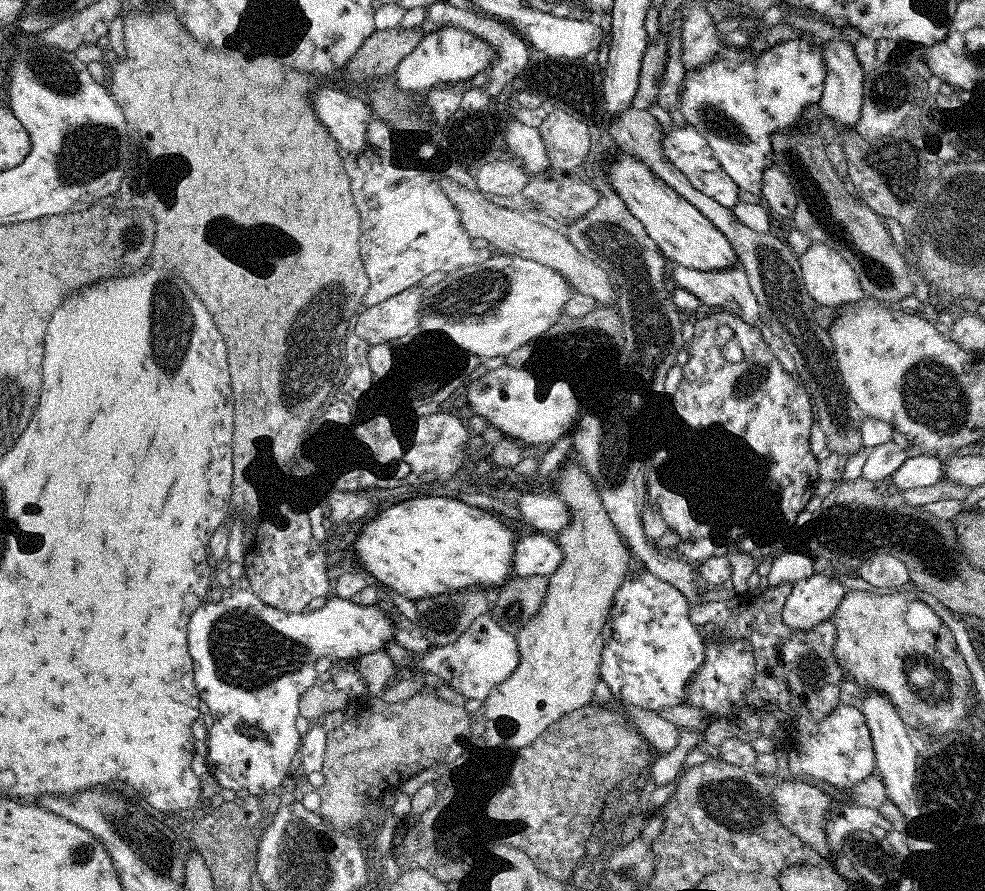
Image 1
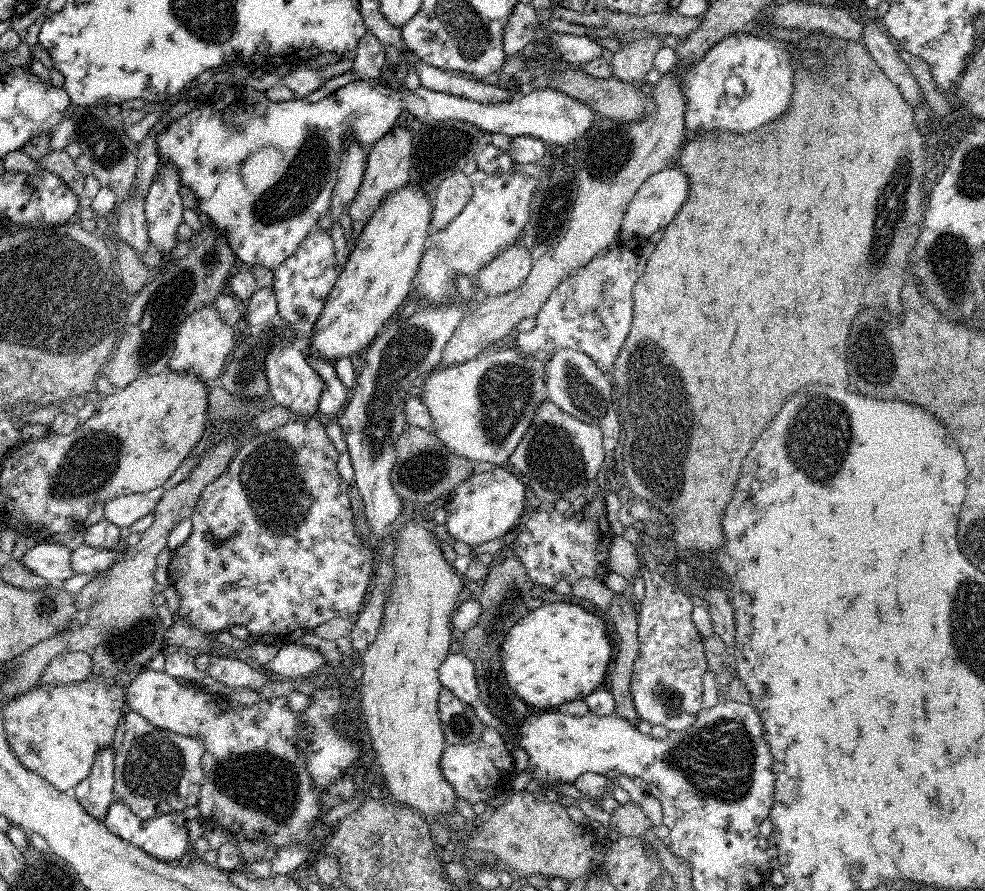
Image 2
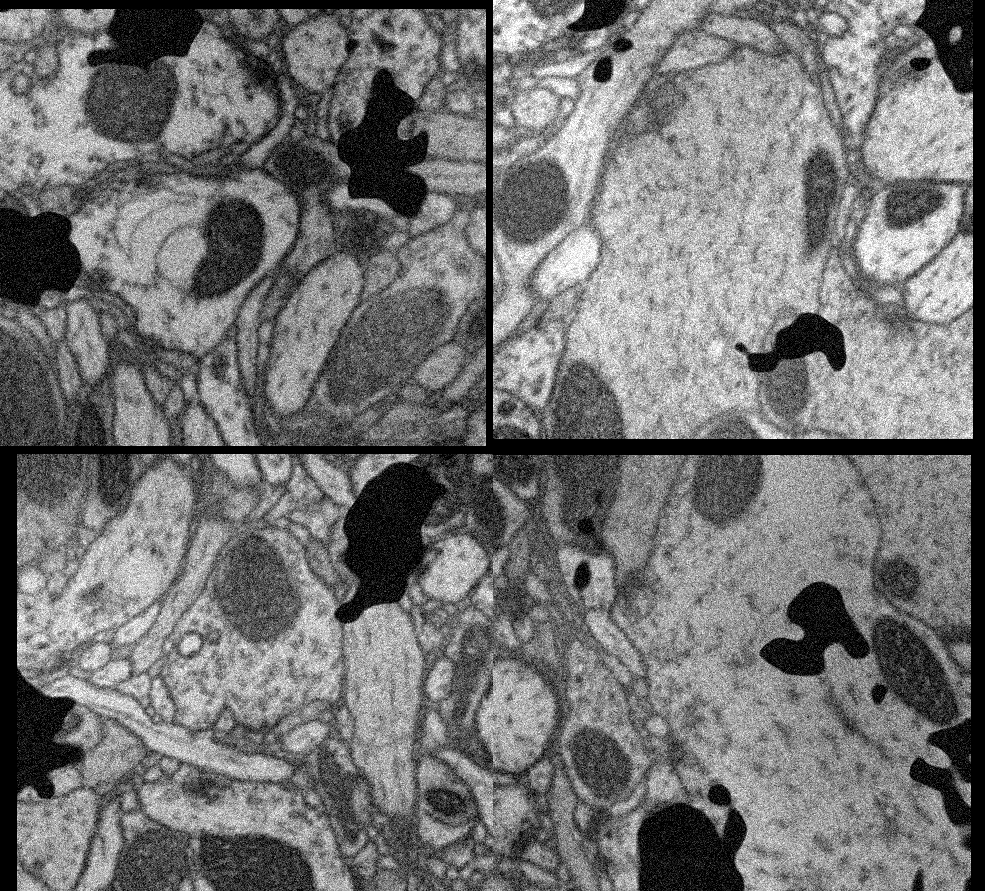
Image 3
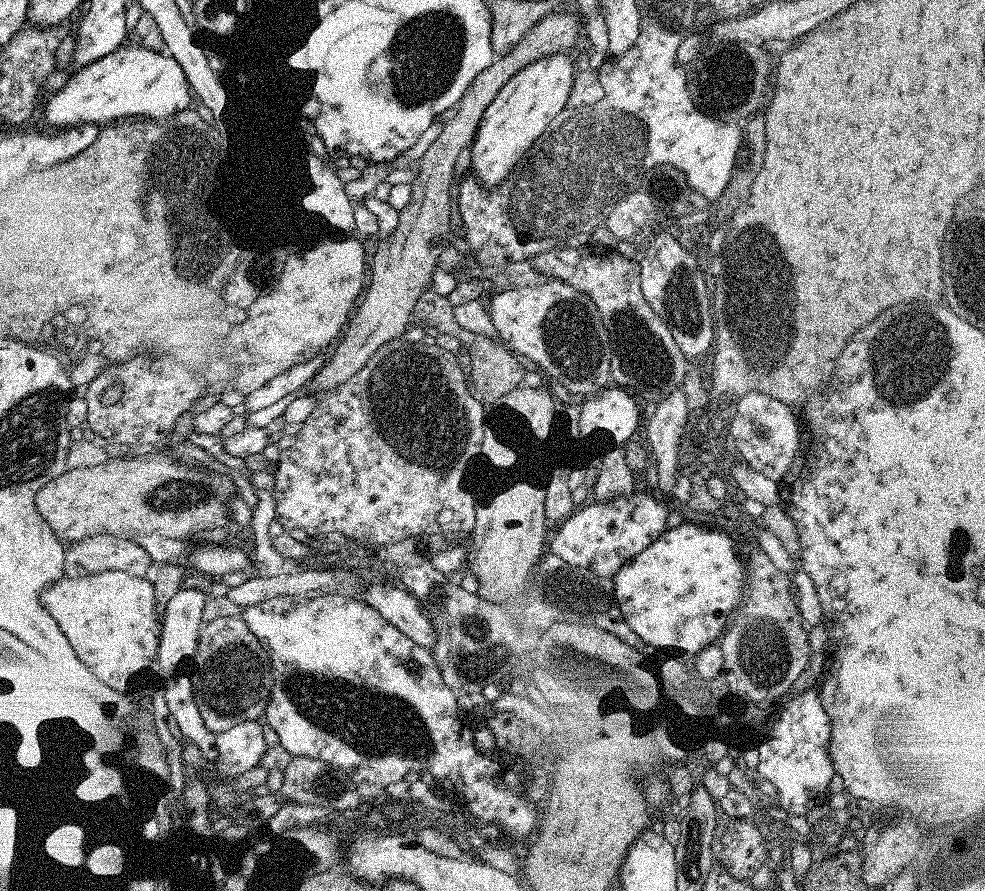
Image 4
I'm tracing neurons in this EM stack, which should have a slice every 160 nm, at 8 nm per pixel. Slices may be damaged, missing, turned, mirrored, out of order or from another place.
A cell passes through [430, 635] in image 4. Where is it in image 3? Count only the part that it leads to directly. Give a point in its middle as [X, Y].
[195, 748]

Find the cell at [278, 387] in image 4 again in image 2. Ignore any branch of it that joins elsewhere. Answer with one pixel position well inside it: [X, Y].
[123, 511]

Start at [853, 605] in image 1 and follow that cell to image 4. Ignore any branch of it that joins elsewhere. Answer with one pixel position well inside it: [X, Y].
[109, 621]

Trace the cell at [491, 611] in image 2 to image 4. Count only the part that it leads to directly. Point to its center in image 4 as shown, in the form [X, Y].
[615, 476]

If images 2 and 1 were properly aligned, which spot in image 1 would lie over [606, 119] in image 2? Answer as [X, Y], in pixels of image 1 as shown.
[423, 57]

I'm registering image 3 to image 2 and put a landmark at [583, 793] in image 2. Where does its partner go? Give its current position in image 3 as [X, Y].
[528, 855]

